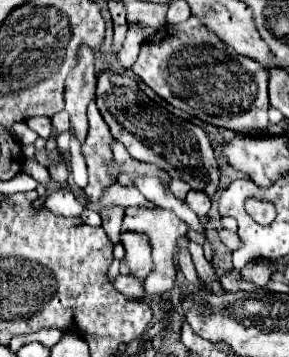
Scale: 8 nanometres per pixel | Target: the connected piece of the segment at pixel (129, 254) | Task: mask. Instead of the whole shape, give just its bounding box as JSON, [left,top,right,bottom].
[122,233,152,279]

